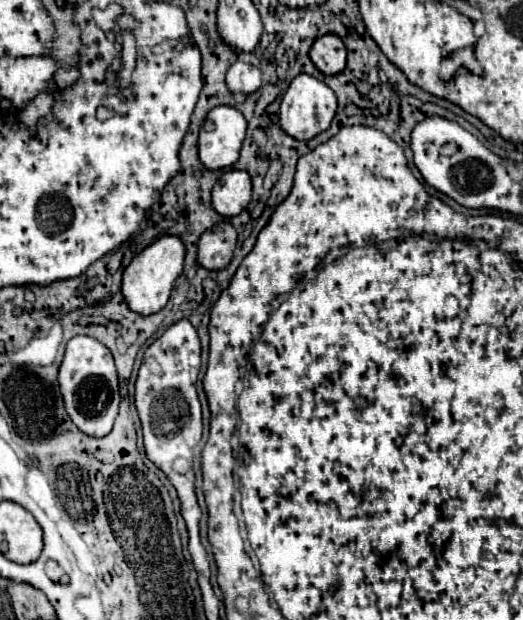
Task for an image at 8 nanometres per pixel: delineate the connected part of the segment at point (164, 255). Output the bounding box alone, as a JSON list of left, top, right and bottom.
[122,235,186,315]

